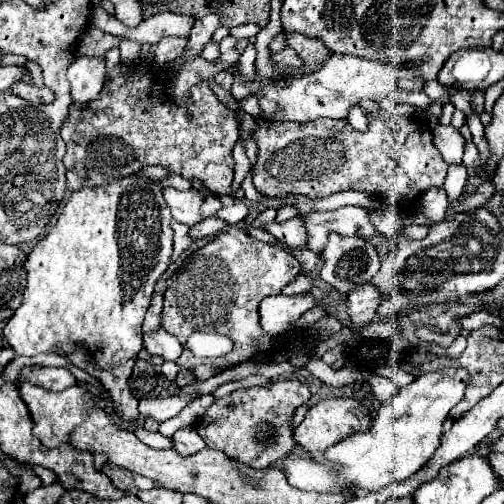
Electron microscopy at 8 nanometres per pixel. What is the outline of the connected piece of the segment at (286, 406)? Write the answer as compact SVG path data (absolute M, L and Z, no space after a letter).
M275 380L267 386L241 388L221 400L215 400L207 408L197 424L197 434L205 440L207 448L223 450L229 458L251 468L269 468L293 450L295 440L289 420L293 410L303 406L309 398L309 386L299 380Z

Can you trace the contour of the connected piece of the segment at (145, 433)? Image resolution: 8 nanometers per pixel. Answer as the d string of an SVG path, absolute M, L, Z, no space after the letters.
M137 426L137 428L135 428L135 434L137 434L147 446L153 446L153 448L173 448L173 438L163 436L163 434L159 434L159 432L149 432L149 430L145 430L143 426Z

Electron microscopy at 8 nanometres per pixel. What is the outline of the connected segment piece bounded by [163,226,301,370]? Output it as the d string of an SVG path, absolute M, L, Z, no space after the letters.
M229 226L207 246L193 252L189 264L169 280L169 286L163 294L163 328L181 344L185 344L195 330L215 330L229 336L235 346L223 358L197 358L191 354L191 350L183 350L177 364L187 370L195 364L229 368L233 364L247 362L253 356L273 356L275 352L281 352L297 342L299 334L293 331L279 338L267 338L267 334L259 330L257 314L259 302L265 296L279 294L285 284L295 280L297 272L301 272L301 266L289 252L263 244L237 226Z

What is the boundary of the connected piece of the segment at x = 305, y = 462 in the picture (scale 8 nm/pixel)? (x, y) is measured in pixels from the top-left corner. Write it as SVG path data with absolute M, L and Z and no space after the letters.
M459 368L423 374L380 405L367 432L351 434L329 446L325 450L325 462L289 454L283 460L281 470L291 486L299 490L351 494L351 498L377 492L397 480L407 480L433 458L439 446L441 426L449 416L449 410L463 398L465 386L467 372Z

